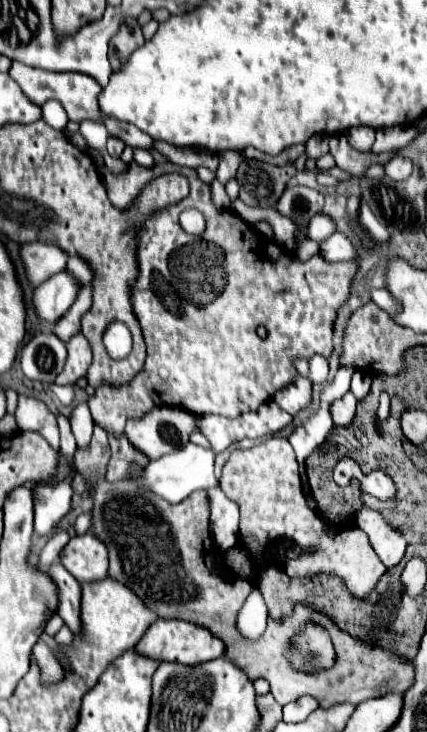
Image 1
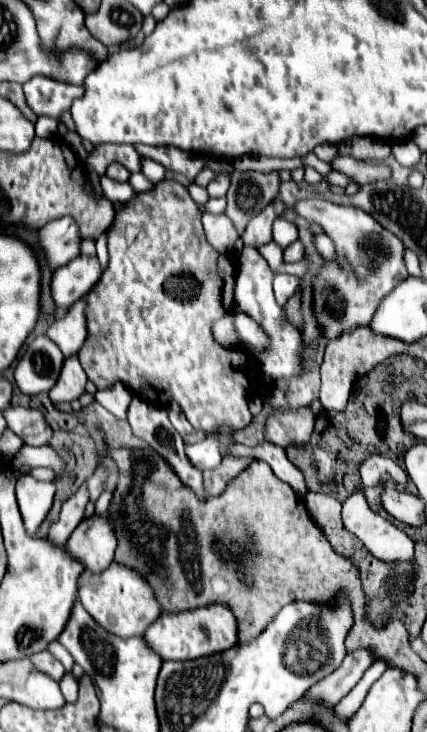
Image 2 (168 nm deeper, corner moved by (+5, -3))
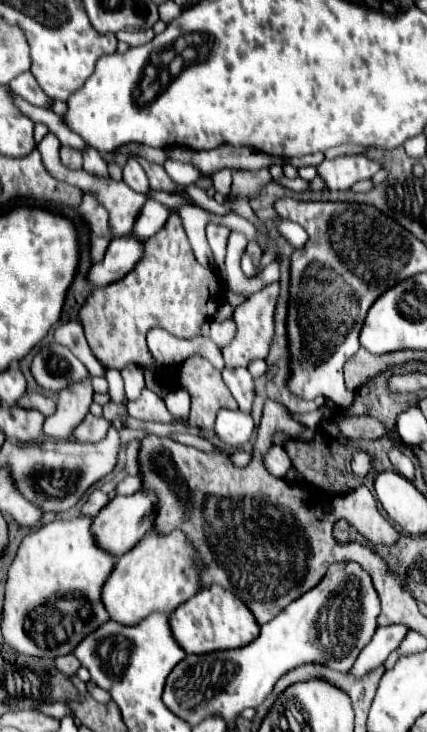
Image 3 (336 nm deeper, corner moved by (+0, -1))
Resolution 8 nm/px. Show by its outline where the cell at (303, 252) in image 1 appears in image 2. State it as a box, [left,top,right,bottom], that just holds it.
[283,242,305,262]

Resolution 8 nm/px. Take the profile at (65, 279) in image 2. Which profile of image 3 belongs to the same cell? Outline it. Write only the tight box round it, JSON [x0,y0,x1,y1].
[88,234,144,286]

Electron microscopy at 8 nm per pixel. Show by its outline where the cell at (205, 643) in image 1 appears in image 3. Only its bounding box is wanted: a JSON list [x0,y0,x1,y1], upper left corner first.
[170,586,260,654]

